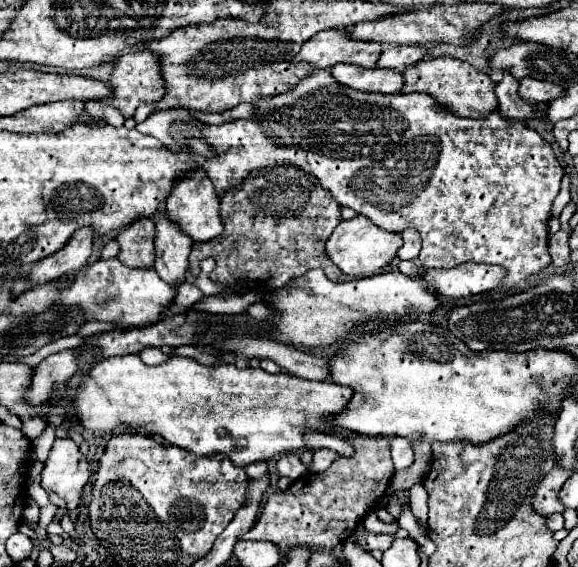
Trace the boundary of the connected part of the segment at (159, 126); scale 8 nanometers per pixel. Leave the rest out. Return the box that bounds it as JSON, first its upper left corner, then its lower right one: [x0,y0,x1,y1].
[135,107,205,153]

